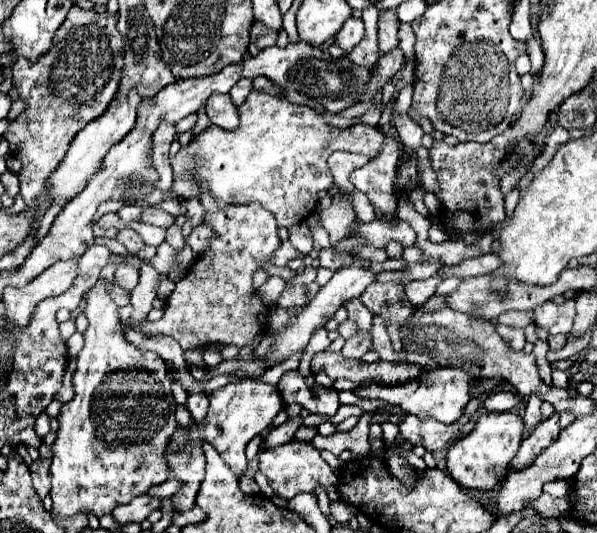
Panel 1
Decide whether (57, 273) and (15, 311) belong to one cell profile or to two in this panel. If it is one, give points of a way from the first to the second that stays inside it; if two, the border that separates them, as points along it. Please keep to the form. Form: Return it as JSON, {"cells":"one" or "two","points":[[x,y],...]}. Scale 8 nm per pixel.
{"cells":"one","points":[[37,294]]}

